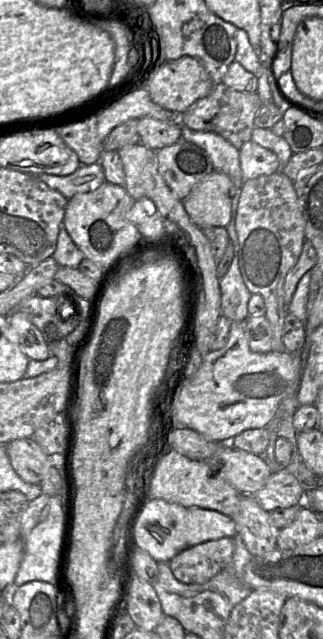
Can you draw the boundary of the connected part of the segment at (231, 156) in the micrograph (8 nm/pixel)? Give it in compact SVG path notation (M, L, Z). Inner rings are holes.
M182 126L181 138L203 149L209 156L214 171L226 174L232 181L230 197L240 192L244 183L240 167L239 149L217 133L210 131L195 131Z

